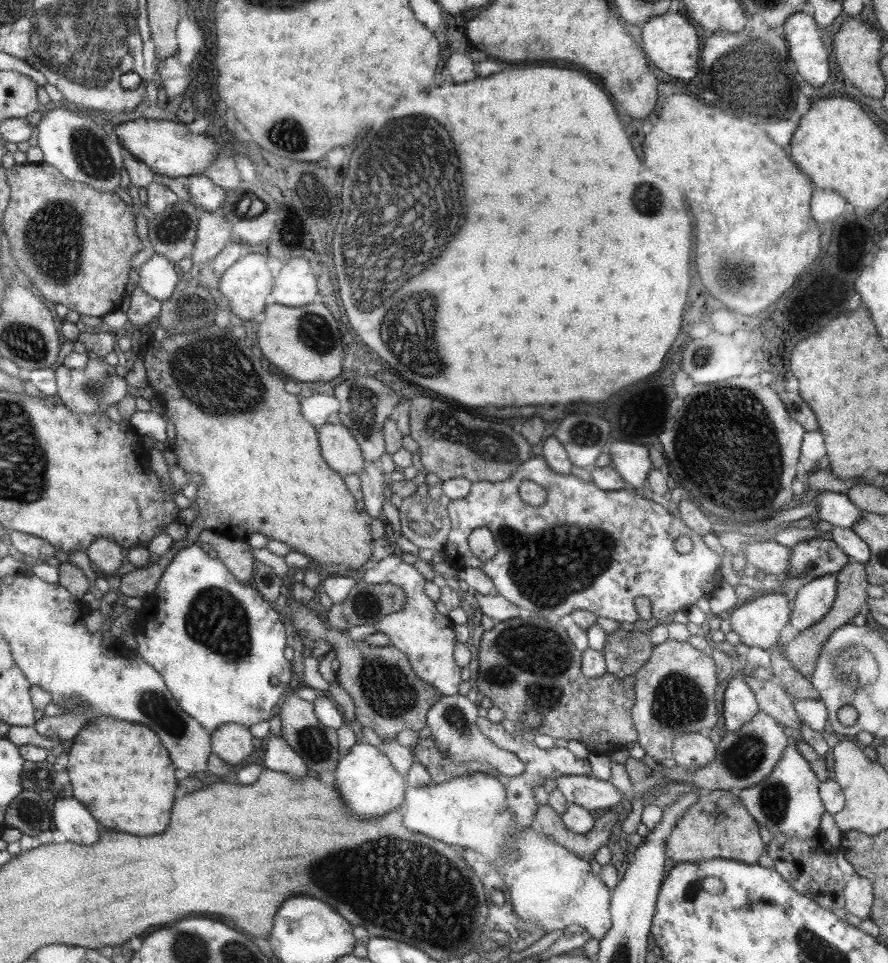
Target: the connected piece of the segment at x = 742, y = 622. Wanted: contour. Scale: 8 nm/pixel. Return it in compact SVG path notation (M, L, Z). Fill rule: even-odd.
M777 591L754 599L749 604L742 605L732 612L729 617L731 630L740 635L742 643L748 647L760 647L761 649L769 649L779 643L778 636L784 626L788 624L790 618L790 604L786 595Z

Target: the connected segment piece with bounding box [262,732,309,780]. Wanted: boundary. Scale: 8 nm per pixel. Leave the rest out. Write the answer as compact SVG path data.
M271 732L268 734L269 740L267 743L264 756L263 768L273 770L274 772L284 772L288 776L292 776L294 780L300 780L307 776L307 764L304 762L295 749L287 742L287 739L282 736L276 736Z

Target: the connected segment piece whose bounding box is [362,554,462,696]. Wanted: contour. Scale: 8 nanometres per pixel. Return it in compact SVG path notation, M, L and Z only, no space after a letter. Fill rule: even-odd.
M393 554L376 561L373 566L365 570L366 575L362 579L365 584L392 584L405 593L407 601L402 611L390 614L375 623L377 632L386 634L389 645L407 654L420 680L432 684L443 693L443 696L458 694L458 686L462 680L460 680L460 668L454 660L454 650L458 642L458 638L455 637L455 624L448 616L440 614L435 603L426 595L425 585L428 581L419 572L415 562L405 556Z

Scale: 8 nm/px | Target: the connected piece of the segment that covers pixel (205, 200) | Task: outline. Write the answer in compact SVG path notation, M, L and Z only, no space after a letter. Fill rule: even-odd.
M190 176L187 178L186 186L190 192L190 201L201 210L206 212L218 212L224 197L226 197L226 189L214 185L207 177Z

